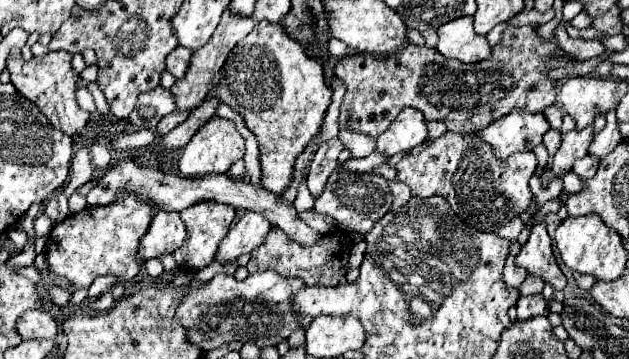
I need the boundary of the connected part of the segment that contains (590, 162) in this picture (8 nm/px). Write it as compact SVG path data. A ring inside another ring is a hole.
M587 155L587 157L579 159L579 161L575 161L575 167L571 171L577 173L583 181L587 181L587 179L591 179L597 173L597 167L599 167L599 159Z

